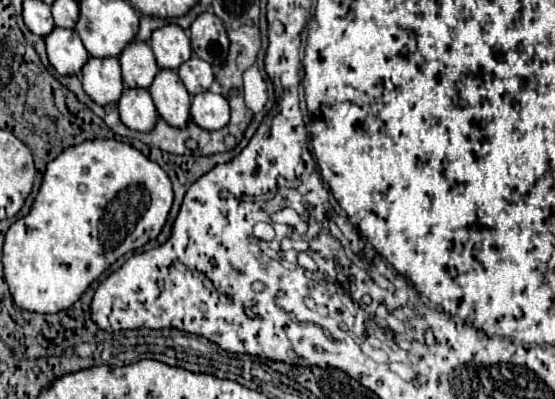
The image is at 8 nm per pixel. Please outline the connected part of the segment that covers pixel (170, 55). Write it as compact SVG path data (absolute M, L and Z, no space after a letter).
M174 23L152 31L150 47L154 51L158 67L162 69L178 69L192 55L190 39L186 37L184 29Z

